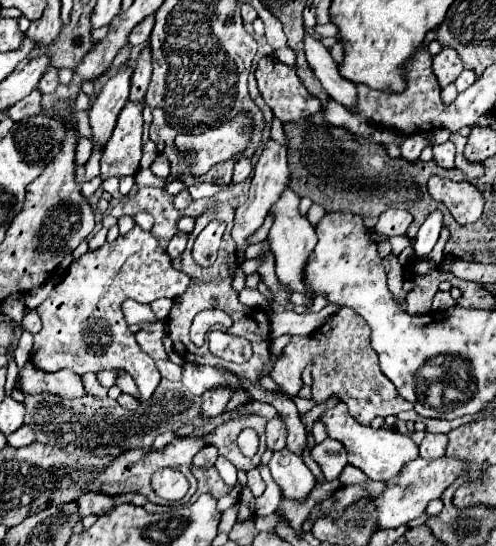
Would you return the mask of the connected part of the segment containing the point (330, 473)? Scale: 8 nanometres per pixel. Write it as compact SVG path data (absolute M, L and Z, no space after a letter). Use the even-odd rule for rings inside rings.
M331 438L317 444L311 450L311 456L321 466L321 472L327 480L337 480L341 470L347 466L347 452L345 452L343 444L339 444L337 440L331 440Z

